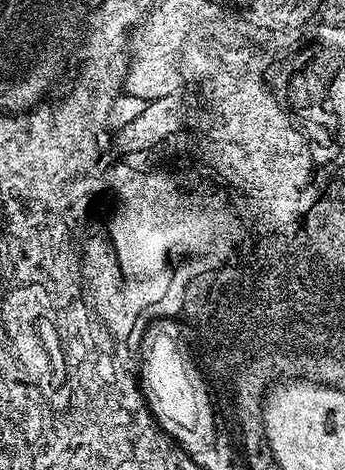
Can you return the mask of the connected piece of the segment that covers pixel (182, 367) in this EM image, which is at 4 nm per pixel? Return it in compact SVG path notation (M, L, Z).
M161 319L147 327L141 345L140 388L142 396L146 398L146 406L159 426L174 425L174 429L182 429L186 421L202 421L202 417L206 417L206 413L212 409L212 402L202 386L203 378L190 370L189 363L178 350L177 339L170 334L174 324L173 320Z

